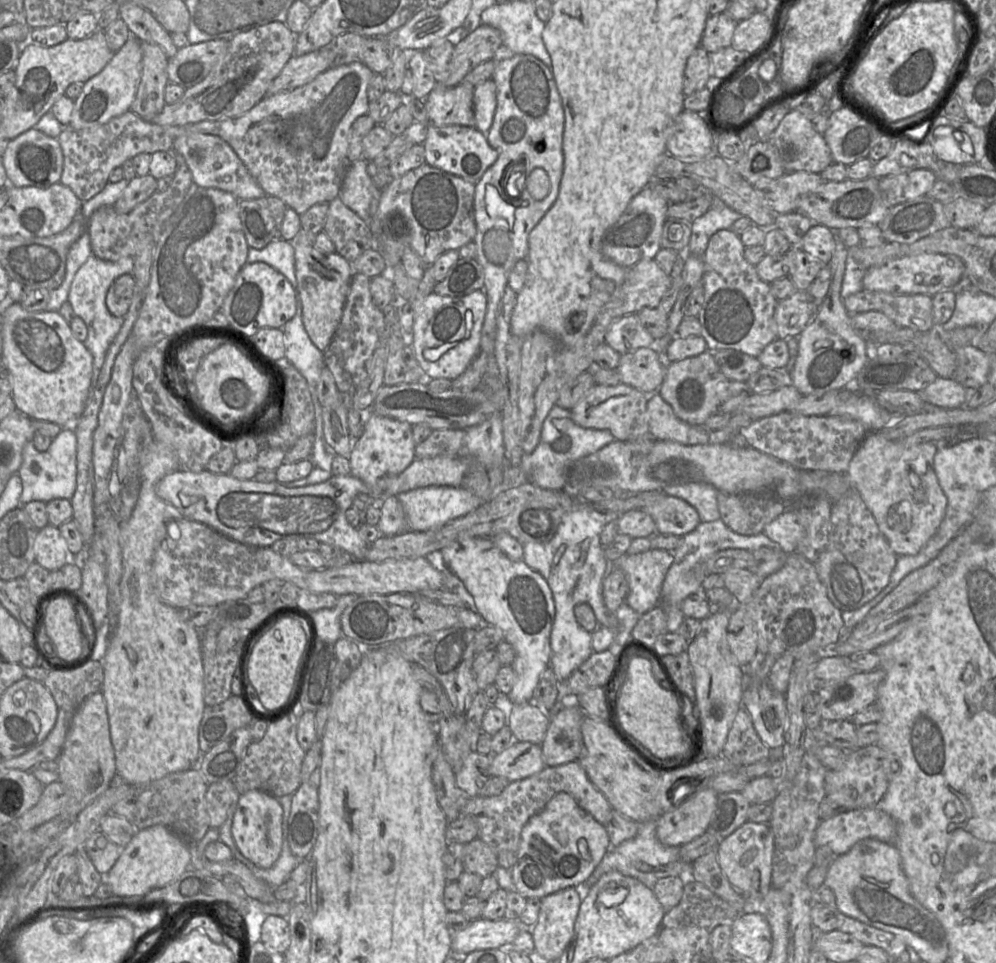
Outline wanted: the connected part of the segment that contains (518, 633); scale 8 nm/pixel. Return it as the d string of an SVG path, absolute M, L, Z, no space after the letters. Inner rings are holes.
M490 537L458 539L427 558L449 569L463 582L470 594L472 608L480 615L483 623L499 629L504 640L513 646L515 660L512 668L515 673L515 683L507 696L509 702L519 705L533 701L533 693L540 675L549 667L551 657L550 635L555 618L555 608L552 591L547 581L541 574L531 569L523 559L517 561L510 559Z

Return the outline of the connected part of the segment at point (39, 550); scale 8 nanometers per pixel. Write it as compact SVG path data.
M48 524L38 531L34 542L35 562L48 571L61 570L66 563L80 563L80 555L73 556L69 551L64 538L61 535L59 527Z

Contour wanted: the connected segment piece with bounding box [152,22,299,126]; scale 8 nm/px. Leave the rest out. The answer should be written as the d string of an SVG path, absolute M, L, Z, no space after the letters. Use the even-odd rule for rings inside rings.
M274 22L235 35L229 40L226 54L212 68L209 74L198 84L187 88L183 96L173 104L166 104L162 112L153 119L161 126L185 125L201 121L234 119L253 108L267 94L274 79L294 56L294 48L299 34L289 30L285 23Z

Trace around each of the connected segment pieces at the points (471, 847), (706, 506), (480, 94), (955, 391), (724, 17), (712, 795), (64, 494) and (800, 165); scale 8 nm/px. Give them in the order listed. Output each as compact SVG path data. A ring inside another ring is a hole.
M479 838L465 845L463 865L465 871L482 878L494 875L499 867L497 854Z
M690 483L668 487L662 491L668 496L680 498L694 507L700 522L713 522L720 519L717 504L718 491L709 484Z
M488 79L475 86L473 95L473 110L475 128L487 134L492 126L497 107L496 84Z
M937 378L920 396L927 406L956 409L965 406L967 390L953 379Z
M726 12L709 16L706 20L700 47L708 53L714 53L732 46L737 23Z
M710 787L696 789L678 808L655 820L656 836L665 846L678 847L707 832L718 793Z
M73 424L63 427L62 431L52 440L49 449L45 452L38 451L32 441L28 441L23 448L22 464L17 472L22 480L22 494L20 505L31 501L43 501L48 503L54 499L71 500L77 484L77 439ZM33 463L41 467L41 471L35 474L31 471Z
M790 110L771 135L770 142L775 146L786 172L806 171L820 174L833 162L833 157L824 136L818 133L803 113Z

